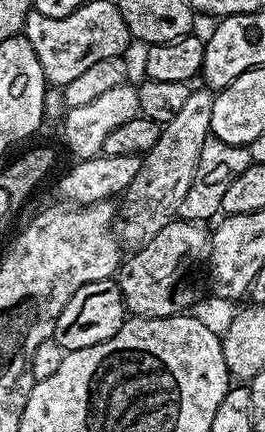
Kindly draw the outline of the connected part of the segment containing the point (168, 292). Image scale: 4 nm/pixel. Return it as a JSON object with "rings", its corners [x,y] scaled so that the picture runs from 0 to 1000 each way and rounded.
{"rings":[[[660,509],[604,528],[577,556],[502,581],[445,618],[438,650],[479,720],[513,736],[630,736],[675,725],[717,699],[717,681],[672,662],[785,588],[785,542],[758,521]]]}

